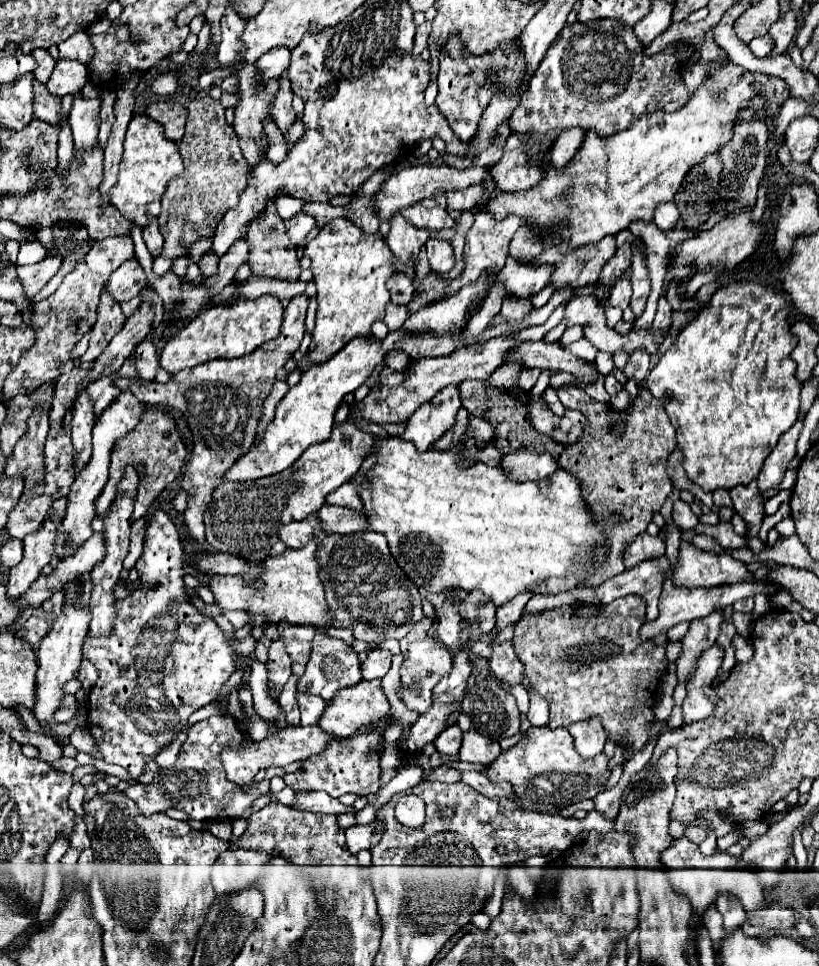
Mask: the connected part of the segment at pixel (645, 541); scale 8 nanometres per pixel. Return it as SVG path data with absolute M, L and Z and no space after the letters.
M643 532L635 536L635 540L625 548L625 568L633 568L635 564L649 560L649 558L659 558L665 554L665 542L661 536L651 536L649 532Z

